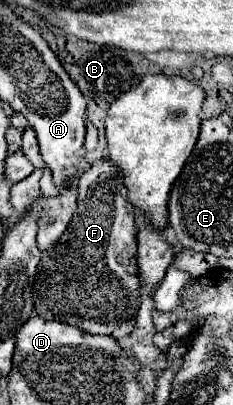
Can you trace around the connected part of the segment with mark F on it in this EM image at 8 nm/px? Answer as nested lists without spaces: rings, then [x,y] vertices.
[[[104,159],[78,177],[76,215],[50,253],[42,253],[34,281],[34,311],[42,319],[64,321],[92,335],[122,339],[134,329],[138,303],[134,207],[128,203],[118,167]]]

